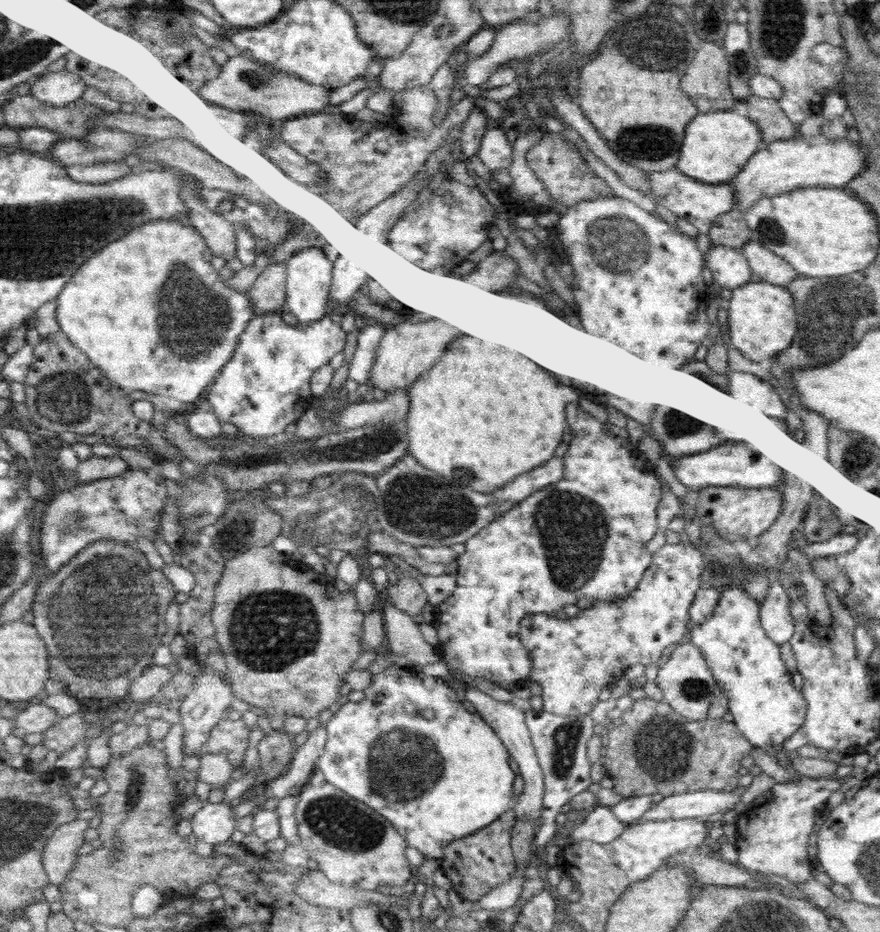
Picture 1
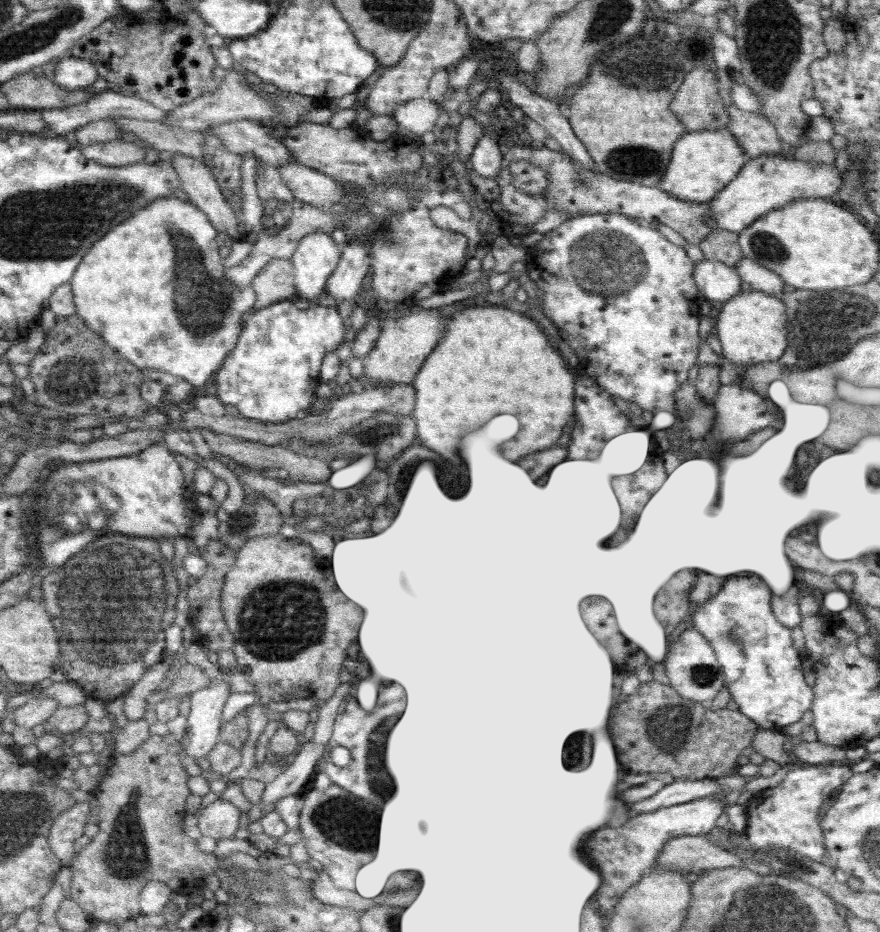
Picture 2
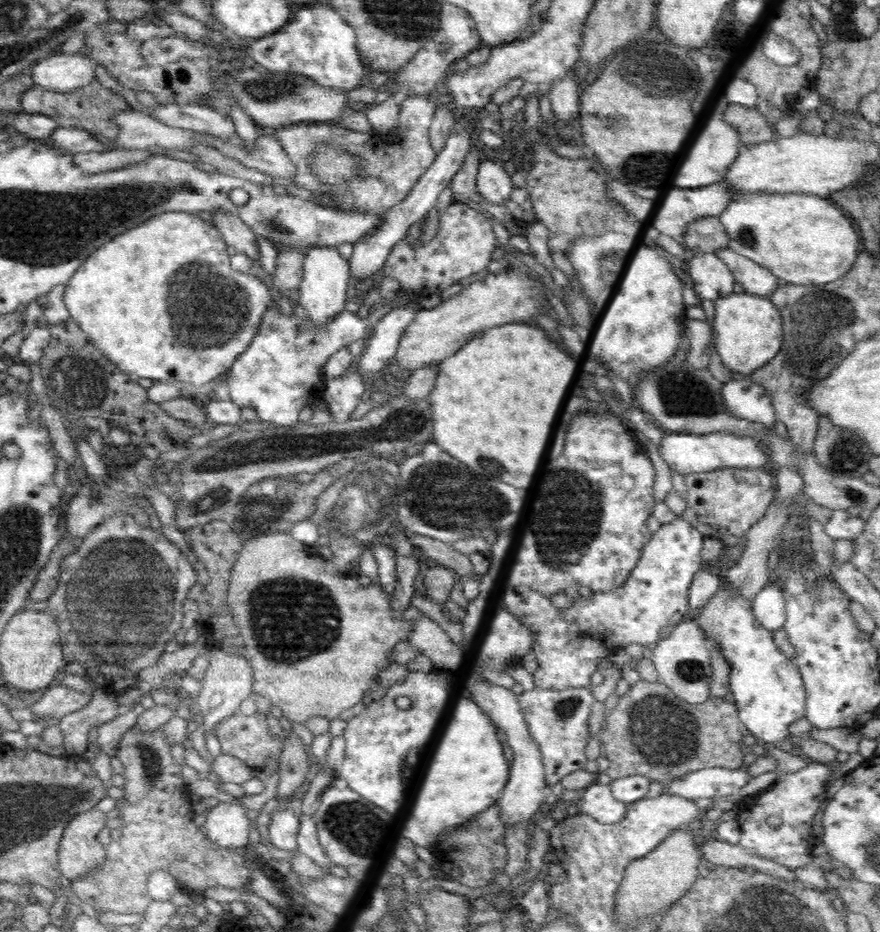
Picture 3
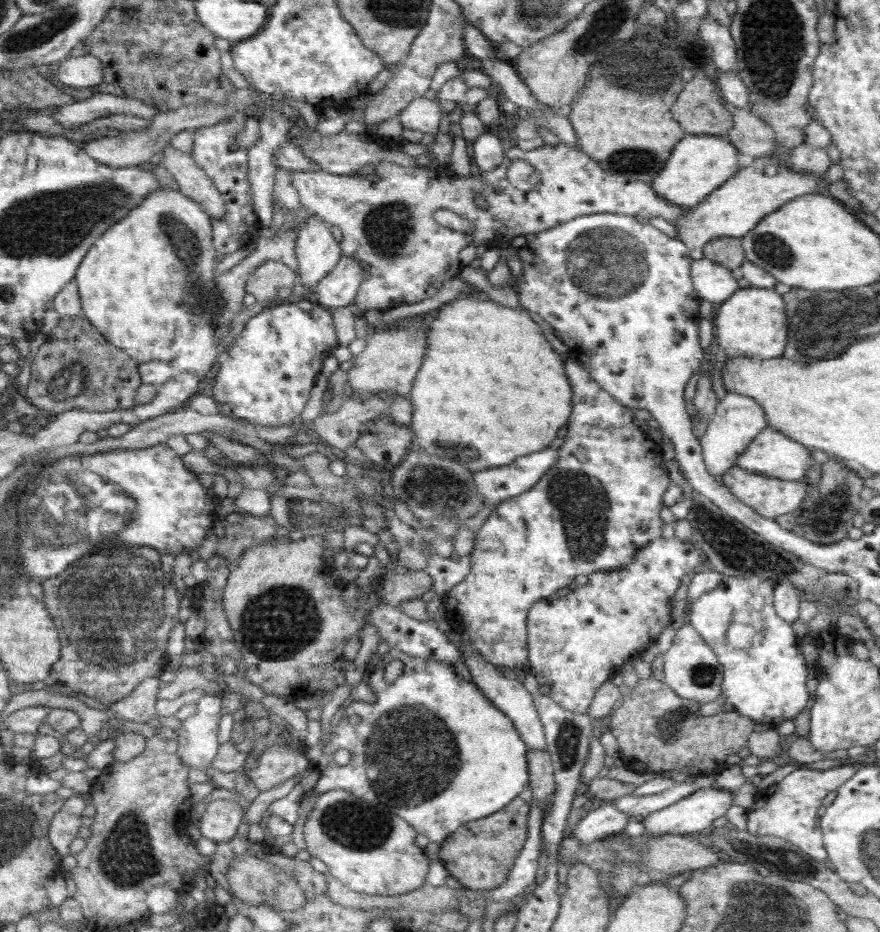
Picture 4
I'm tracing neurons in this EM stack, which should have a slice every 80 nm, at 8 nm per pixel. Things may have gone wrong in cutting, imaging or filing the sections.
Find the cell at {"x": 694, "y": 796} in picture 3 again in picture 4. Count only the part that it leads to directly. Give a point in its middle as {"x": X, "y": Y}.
{"x": 638, "y": 808}

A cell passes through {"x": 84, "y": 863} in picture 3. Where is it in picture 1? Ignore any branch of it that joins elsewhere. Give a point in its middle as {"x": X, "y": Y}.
{"x": 59, "y": 857}

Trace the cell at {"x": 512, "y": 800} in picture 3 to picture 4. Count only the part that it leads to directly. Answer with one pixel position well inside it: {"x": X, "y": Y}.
{"x": 510, "y": 696}

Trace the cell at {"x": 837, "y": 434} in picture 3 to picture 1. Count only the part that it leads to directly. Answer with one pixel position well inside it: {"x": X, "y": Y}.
{"x": 850, "y": 456}

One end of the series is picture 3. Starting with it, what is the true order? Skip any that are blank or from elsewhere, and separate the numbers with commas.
3, 1, 2, 4

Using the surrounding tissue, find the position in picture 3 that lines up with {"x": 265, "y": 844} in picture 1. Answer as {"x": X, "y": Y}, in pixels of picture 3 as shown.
{"x": 285, "y": 851}

